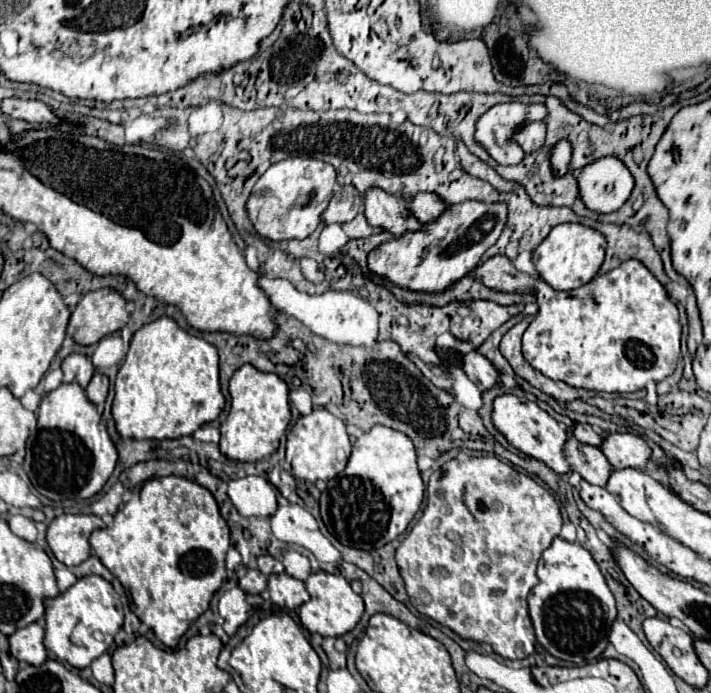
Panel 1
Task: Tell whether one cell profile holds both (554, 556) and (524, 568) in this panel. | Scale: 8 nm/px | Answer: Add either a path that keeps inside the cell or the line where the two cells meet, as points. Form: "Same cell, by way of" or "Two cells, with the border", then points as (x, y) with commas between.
Two cells, with the border (538, 645), (533, 622), (528, 612), (527, 597), (531, 589), (538, 583), (536, 568), (543, 551), (551, 546), (555, 537), (559, 536)

